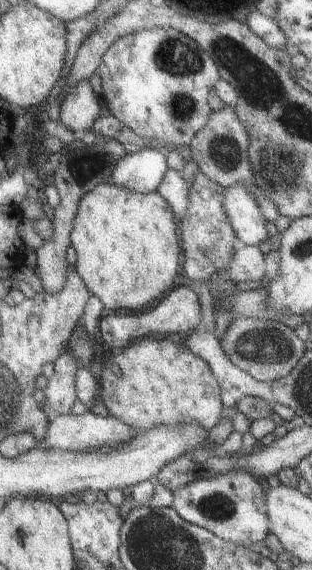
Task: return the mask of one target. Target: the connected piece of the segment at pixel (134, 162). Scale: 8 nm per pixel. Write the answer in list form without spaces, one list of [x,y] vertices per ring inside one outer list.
[[[145,148],[135,153],[128,153],[116,167],[114,174],[107,182],[113,185],[120,185],[124,188],[141,193],[153,193],[159,190],[166,173],[169,172],[168,153],[165,150]]]

